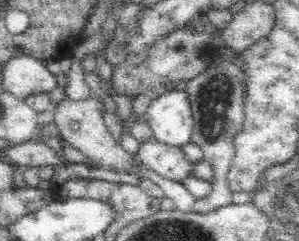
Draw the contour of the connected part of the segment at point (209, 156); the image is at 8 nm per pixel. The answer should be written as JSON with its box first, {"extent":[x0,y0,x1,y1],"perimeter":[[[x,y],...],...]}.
{"extent":[184,53,246,214],"perimeter":[[[235,53],[230,62],[210,64],[208,67],[202,75],[184,86],[188,97],[190,97],[194,119],[190,143],[199,146],[203,159],[212,165],[212,174],[209,180],[210,193],[204,198],[196,199],[196,204],[194,204],[194,212],[200,214],[207,214],[220,206],[228,206],[233,203],[233,192],[228,187],[228,174],[232,168],[232,158],[236,154],[233,138],[235,134],[238,134],[243,123],[243,100],[246,94],[244,91],[246,73],[239,62],[239,53]]]}

